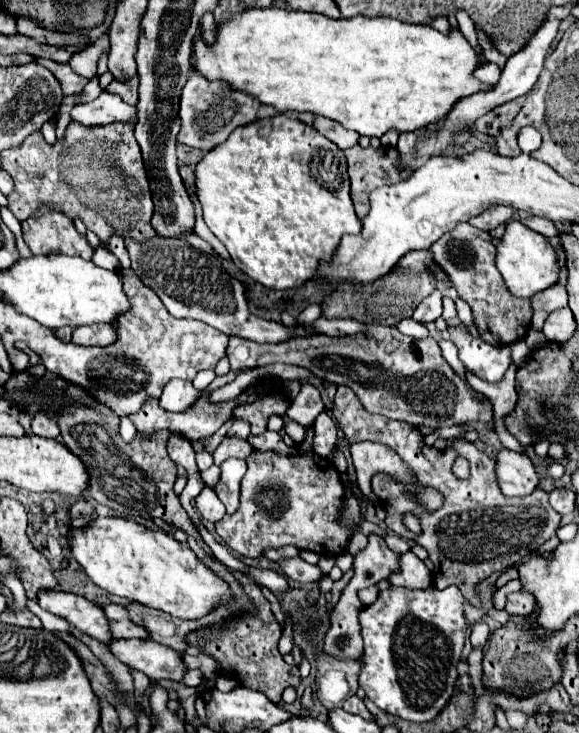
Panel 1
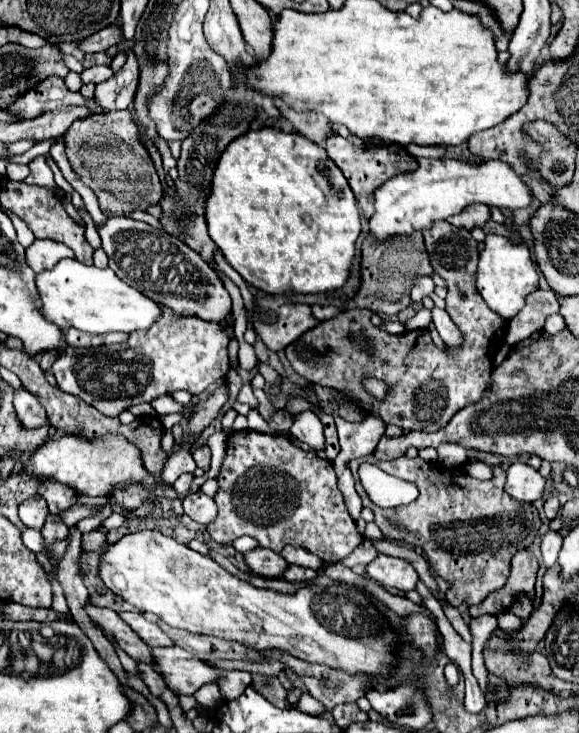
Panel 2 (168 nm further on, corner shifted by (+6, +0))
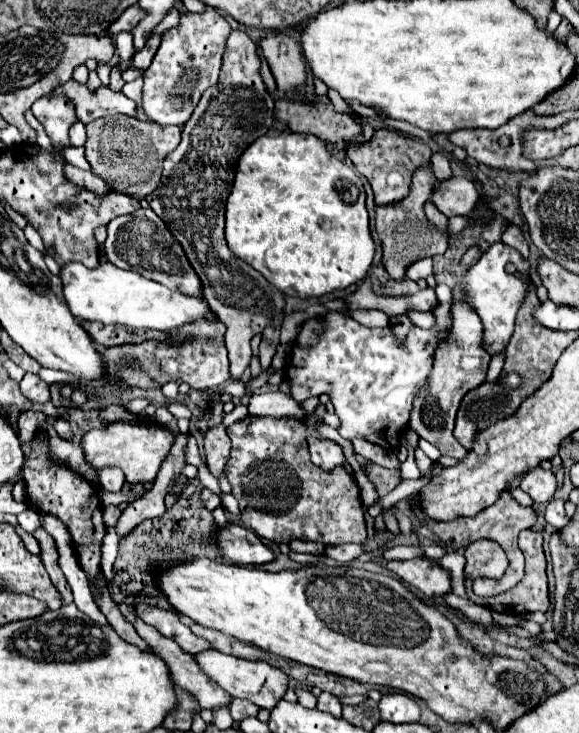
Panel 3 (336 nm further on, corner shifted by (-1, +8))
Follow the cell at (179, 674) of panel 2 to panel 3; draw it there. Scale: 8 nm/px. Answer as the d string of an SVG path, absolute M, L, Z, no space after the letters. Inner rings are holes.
M203 650L195 654L195 662L199 662L199 668L203 670L203 674L207 674L207 678L219 684L227 694L235 698L247 698L253 704L267 708L267 710L271 710L283 698L283 692L287 688L287 674L283 674L279 668L263 660L251 662L251 660L243 660L243 658L223 654L217 650Z

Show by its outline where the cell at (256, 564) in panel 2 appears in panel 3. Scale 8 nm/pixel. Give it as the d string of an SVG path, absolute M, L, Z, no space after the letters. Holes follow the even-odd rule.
M239 524L219 530L219 548L225 560L241 566L261 566L275 560L275 552L255 532Z

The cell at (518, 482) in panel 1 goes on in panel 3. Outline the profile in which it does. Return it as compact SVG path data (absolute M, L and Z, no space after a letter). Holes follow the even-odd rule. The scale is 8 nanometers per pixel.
M537 466L523 474L519 488L527 492L533 502L549 502L553 500L553 494L557 490L557 480L551 470L543 470L541 466Z

